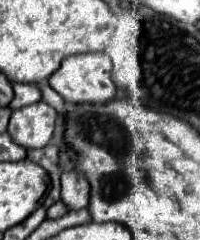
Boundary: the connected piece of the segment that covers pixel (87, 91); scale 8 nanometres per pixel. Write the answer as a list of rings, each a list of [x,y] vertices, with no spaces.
[[[104,53],[66,57],[60,69],[48,79],[48,85],[62,95],[66,103],[106,103],[116,95],[108,69],[110,59]]]

